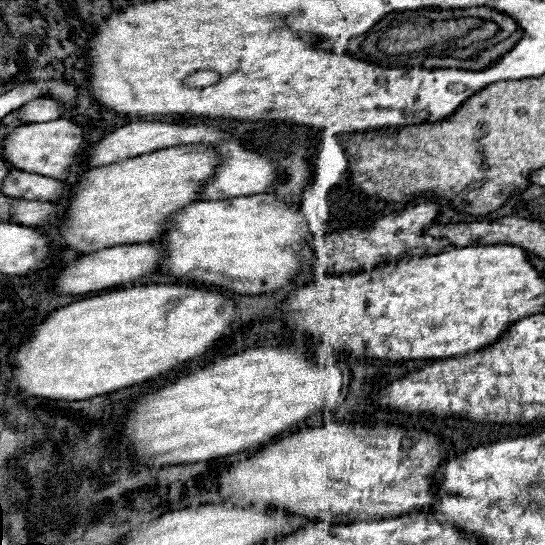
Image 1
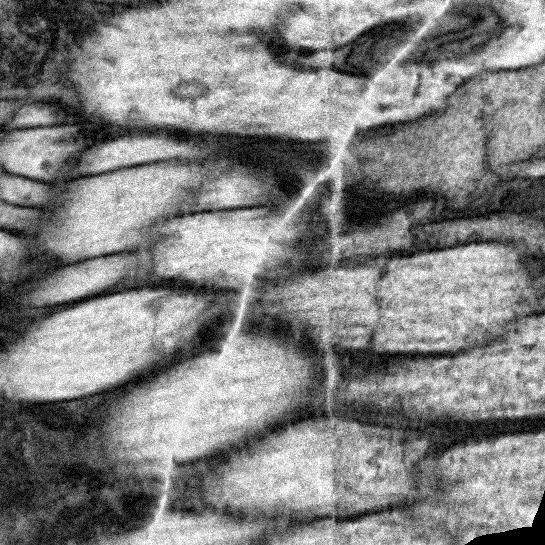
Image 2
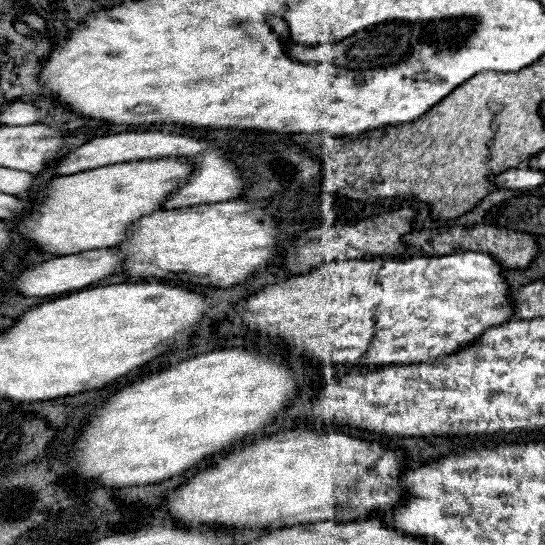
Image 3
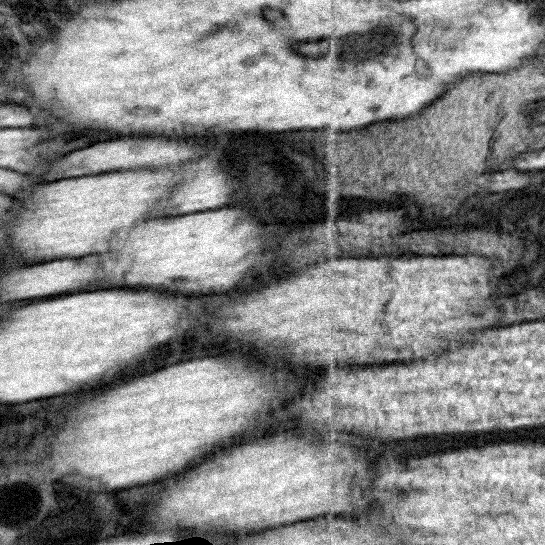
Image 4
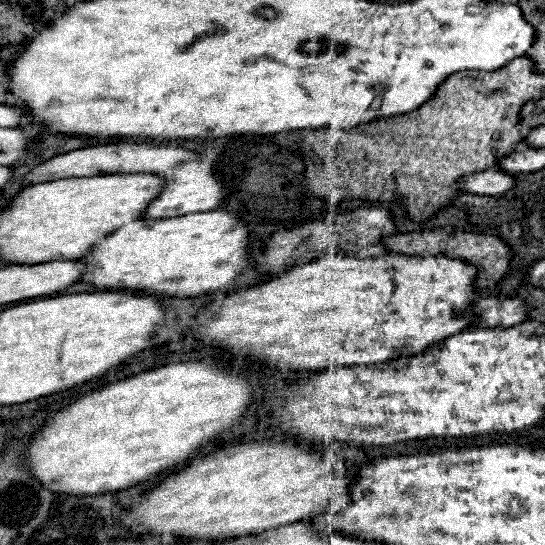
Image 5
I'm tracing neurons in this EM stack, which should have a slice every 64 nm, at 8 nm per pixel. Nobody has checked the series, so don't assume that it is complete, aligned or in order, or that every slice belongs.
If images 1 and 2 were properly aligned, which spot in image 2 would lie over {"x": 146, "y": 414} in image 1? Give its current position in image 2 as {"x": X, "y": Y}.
{"x": 140, "y": 415}

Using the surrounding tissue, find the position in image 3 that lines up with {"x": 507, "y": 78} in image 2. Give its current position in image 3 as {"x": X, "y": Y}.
{"x": 506, "y": 82}

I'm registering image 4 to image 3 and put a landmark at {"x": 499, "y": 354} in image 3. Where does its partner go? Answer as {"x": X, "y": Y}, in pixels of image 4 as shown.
{"x": 501, "y": 356}

